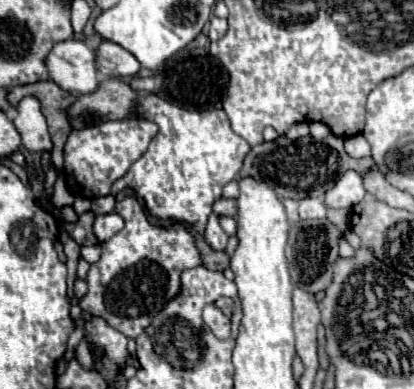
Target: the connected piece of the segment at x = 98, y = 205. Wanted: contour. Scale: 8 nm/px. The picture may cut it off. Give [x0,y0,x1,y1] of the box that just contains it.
[92,196,116,216]

